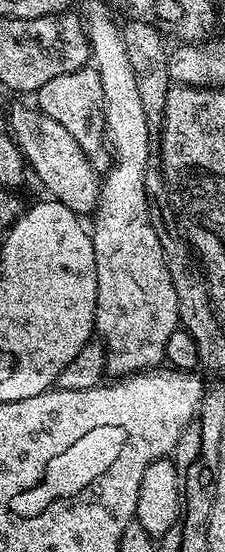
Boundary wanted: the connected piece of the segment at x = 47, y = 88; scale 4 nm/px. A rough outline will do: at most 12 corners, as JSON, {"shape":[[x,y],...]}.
{"shape":[[85,66],[50,78],[35,107],[74,134],[97,172],[110,167],[102,78]]}

